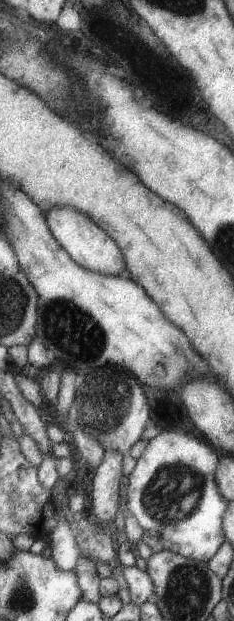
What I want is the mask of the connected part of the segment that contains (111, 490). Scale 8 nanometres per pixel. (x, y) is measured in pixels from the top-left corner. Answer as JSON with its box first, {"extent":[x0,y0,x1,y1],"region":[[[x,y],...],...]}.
{"extent":[86,453,120,525],"region":[[[103,453],[102,462],[97,466],[90,480],[90,499],[86,502],[86,514],[93,524],[110,525],[117,509],[120,473],[120,453]]]}

